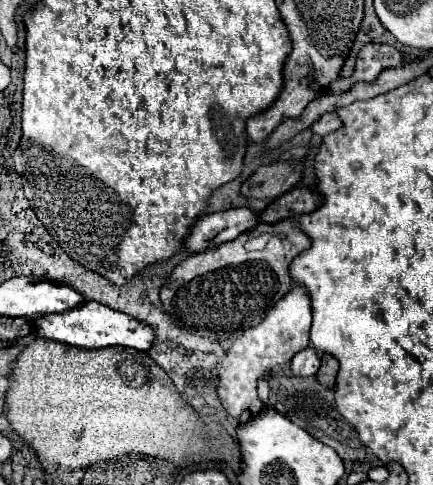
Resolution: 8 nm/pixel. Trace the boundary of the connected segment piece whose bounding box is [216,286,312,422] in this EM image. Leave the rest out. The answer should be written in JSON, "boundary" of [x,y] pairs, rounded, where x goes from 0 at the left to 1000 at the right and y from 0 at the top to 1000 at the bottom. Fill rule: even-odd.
{"boundary":[[[679,590],[679,598],[665,602],[619,643],[619,656],[600,672],[568,680],[554,697],[545,697],[545,705],[536,705],[522,734],[499,751],[503,825],[536,862],[545,862],[550,870],[573,870],[582,858],[591,858],[610,841],[600,825],[568,825],[568,804],[591,800],[591,784],[614,759],[670,746],[679,730],[688,730],[697,718],[711,713],[716,664],[721,664],[716,610],[702,590]],[[522,792],[527,800],[536,800],[536,808],[522,808]]]}

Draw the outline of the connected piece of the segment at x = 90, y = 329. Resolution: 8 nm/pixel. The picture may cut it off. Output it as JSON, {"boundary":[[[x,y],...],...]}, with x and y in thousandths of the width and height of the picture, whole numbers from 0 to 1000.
{"boundary":[[[217,619],[199,623],[194,631],[176,635],[176,639],[157,639],[157,647],[111,647],[111,652],[92,652],[79,664],[79,685],[88,693],[115,697],[115,701],[134,701],[162,713],[180,713],[180,718],[199,718],[199,722],[217,722],[217,718],[245,718],[245,713],[296,713],[296,718],[314,718],[314,722],[342,722],[356,709],[360,685],[351,680],[351,672],[309,660],[296,647],[282,647],[273,639],[259,639],[240,627],[226,627]]]}

